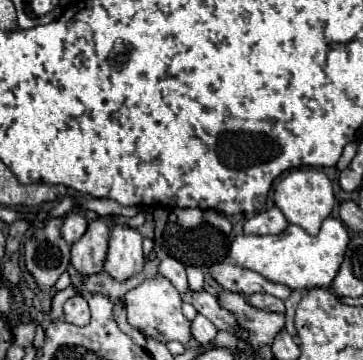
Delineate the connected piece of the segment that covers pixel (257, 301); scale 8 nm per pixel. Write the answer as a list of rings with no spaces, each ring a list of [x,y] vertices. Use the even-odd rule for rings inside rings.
[[[254,293],[254,295],[248,295],[248,303],[258,307],[258,309],[264,309],[264,311],[276,311],[276,313],[284,313],[284,301],[278,299],[278,297],[272,297],[268,293]]]

